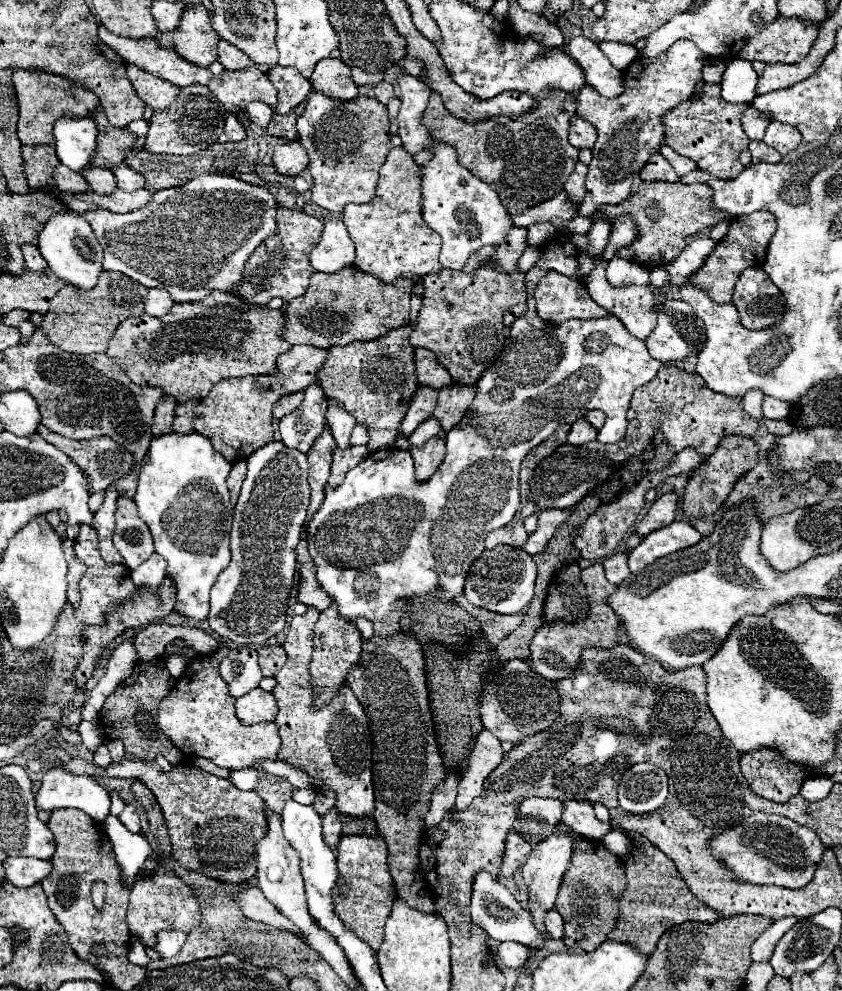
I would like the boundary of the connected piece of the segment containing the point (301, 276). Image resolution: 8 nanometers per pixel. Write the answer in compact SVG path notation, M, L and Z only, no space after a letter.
M278 206L276 212L276 236L270 236L252 256L248 258L248 264L244 264L244 280L240 282L240 298L250 302L250 294L254 296L254 304L266 306L274 296L280 296L282 300L294 300L302 296L308 288L310 276L314 268L308 262L308 256L312 248L320 242L322 236L322 222L318 218L312 218L300 210L290 210L284 206Z

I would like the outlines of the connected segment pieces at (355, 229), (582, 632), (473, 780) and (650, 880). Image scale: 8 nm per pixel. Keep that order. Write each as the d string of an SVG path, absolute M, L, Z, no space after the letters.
M392 148L386 164L380 168L380 182L376 188L376 198L368 204L348 204L344 208L344 224L350 232L350 238L356 246L356 266L364 272L374 274L382 282L394 282L398 276L410 276L414 280L422 280L430 272L440 272L440 246L442 240L436 232L432 232L422 216L420 216L420 168L416 168L416 162L410 154L404 152L404 148Z
M600 562L582 570L580 578L582 578L582 584L586 586L586 592L588 592L588 602L590 602L588 618L582 622L576 622L576 624L564 624L562 620L544 622L542 628L534 634L534 638L530 642L532 670L536 670L540 676L544 676L552 682L572 676L572 670L580 664L580 652L584 646L598 646L598 648L616 646L616 632L620 628L620 620L614 614L614 610L606 604L606 598L614 592L616 586L604 578L604 568Z
M482 730L474 742L474 748L468 756L464 774L460 778L454 816L458 816L464 808L468 808L468 804L476 796L482 794L482 784L484 784L486 776L500 764L502 758L504 758L504 750L502 750L500 740L492 732Z
M624 830L624 834L632 836L632 844L636 844L636 852L628 856L624 862L628 886L624 894L620 896L620 914L616 918L614 930L608 934L610 940L616 942L628 942L636 946L644 954L652 954L660 936L670 930L676 924L682 922L716 922L720 916L706 908L686 886L680 872L676 872L676 866L672 860L654 848L644 836Z

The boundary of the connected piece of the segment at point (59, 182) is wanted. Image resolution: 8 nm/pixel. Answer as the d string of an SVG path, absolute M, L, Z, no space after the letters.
M58 164L56 168L54 168L54 182L56 182L56 186L62 190L62 192L86 192L86 190L90 190L90 186L88 186L88 182L84 182L82 180L82 176L80 176L80 172L72 172L70 168L66 168L66 166L62 166L62 164Z

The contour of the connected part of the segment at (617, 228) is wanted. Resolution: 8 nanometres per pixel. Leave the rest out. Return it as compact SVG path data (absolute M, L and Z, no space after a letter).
M624 214L624 216L618 216L614 222L612 222L612 230L610 230L610 238L608 238L608 244L604 248L602 258L607 262L610 258L616 256L616 252L620 248L628 248L630 242L638 236L638 230L636 230L636 222L632 220L632 216Z

